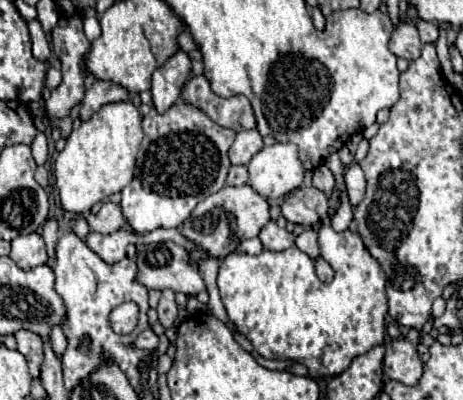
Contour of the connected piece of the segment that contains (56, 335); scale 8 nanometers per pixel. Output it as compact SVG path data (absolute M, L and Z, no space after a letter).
M51 326L51 334L49 334L51 342L53 342L53 350L57 350L57 354L63 354L65 346L67 346L67 338L63 334L63 330L59 326Z

